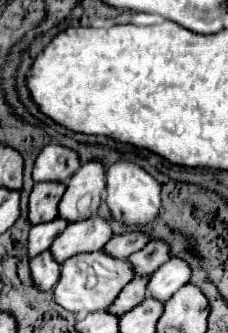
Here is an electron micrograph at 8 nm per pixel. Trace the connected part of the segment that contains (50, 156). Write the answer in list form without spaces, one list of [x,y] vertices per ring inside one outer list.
[[[47,144],[33,168],[33,180],[35,182],[47,182],[47,180],[59,180],[67,182],[79,168],[79,154],[71,148],[59,146],[59,144]]]

